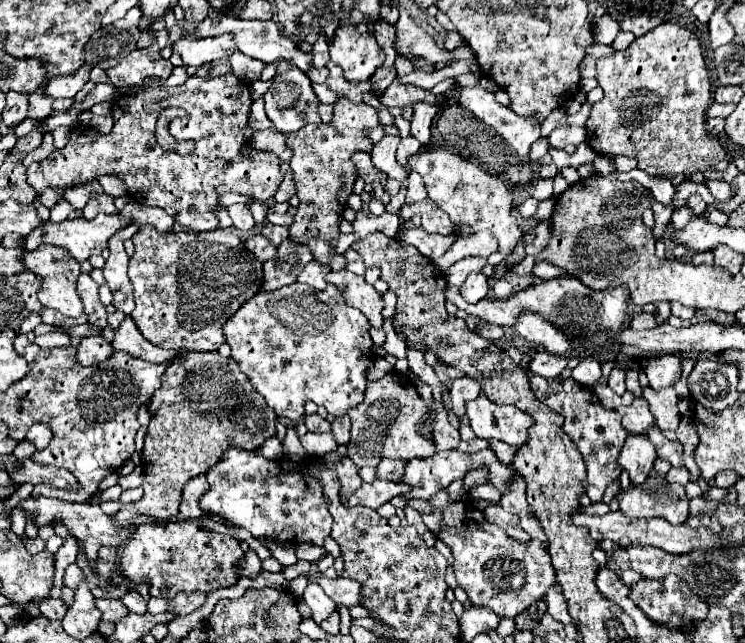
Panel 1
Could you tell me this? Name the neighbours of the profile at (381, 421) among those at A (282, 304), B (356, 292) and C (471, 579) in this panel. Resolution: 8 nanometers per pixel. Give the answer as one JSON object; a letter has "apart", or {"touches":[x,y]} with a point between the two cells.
{"A":{"touches":[361,401]},"B":"apart","C":"apart"}

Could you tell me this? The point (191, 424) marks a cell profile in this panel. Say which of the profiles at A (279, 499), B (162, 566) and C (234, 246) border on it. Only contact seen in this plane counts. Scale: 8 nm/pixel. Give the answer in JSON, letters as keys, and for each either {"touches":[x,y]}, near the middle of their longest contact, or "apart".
{"A":{"touches":[226,450]},"B":{"touches":[167,519]},"C":{"touches":[199,351]}}

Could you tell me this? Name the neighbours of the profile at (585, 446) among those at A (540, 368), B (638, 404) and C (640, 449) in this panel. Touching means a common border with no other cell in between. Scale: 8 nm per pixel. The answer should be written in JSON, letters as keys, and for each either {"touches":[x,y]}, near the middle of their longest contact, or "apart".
{"A":{"touches":[543,376]},"B":{"touches":[621,422]},"C":{"touches":[619,453]}}

